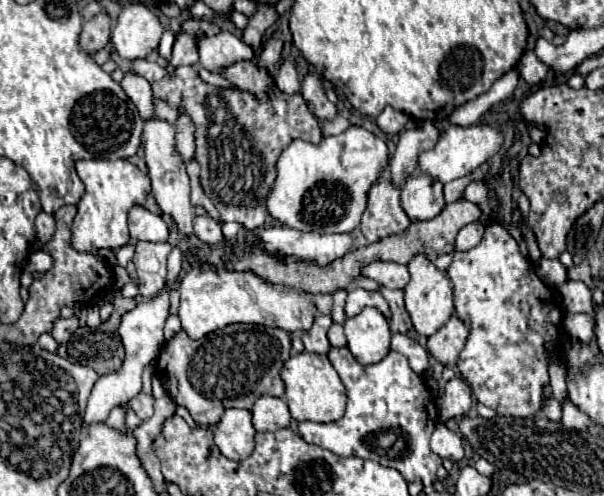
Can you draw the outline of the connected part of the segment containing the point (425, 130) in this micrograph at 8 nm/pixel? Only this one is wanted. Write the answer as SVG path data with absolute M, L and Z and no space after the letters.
M432 121L424 123L422 129L412 127L400 133L398 145L394 151L394 157L390 159L390 171L392 171L392 185L400 189L404 181L410 177L408 173L418 171L418 155L422 151L428 151L436 145L442 131L434 127Z

